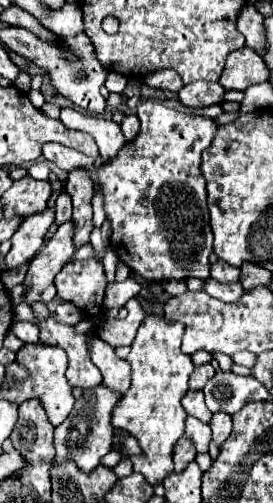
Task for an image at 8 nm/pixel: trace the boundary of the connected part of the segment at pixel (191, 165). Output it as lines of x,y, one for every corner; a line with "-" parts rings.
145,100
137,106
137,118
141,130
135,140
127,142
115,160
105,166
97,166
89,156
71,150
59,142
47,142
43,146
43,158
59,166
61,170
73,170
83,166
91,172
95,188
101,186
105,196
105,212
111,220
111,246
133,272
141,274
145,280
187,280
187,278
209,278
209,254
213,248
213,234
209,226
209,208
207,208
207,190
205,178
201,172
201,154
213,142
219,124
207,116
195,116
171,110
155,100

